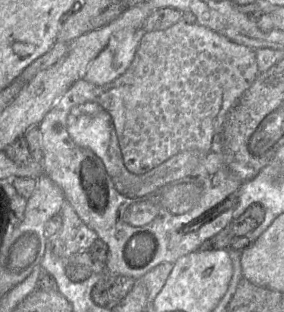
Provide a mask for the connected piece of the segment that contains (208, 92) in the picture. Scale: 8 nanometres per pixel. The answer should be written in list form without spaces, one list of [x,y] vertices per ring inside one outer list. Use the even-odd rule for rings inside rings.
[[[182,19],[165,30],[141,32],[141,40],[134,59],[124,74],[116,80],[95,85],[84,78],[76,81],[55,103],[38,125],[42,135],[43,175],[48,176],[63,191],[66,203],[70,203],[81,220],[108,246],[106,261],[109,274],[142,278],[157,265],[175,263],[180,257],[198,251],[208,239],[227,228],[233,220],[230,209],[212,220],[195,223],[201,215],[217,208],[226,200],[234,200],[242,182],[227,168],[223,154],[222,131],[225,119],[238,99],[250,88],[258,76],[256,52],[254,49],[237,44],[225,36],[198,23],[188,24]]]

